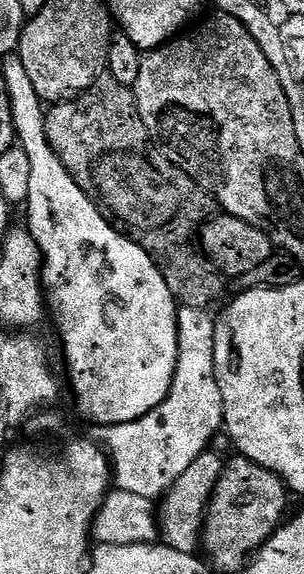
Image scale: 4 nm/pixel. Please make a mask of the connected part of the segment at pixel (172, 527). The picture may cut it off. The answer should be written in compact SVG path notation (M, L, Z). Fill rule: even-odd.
M212 449L204 451L196 461L164 492L158 503L158 535L163 546L178 549L178 553L197 554L202 543L204 520L208 513L208 501L216 488L216 482L224 471L225 460L219 459Z

